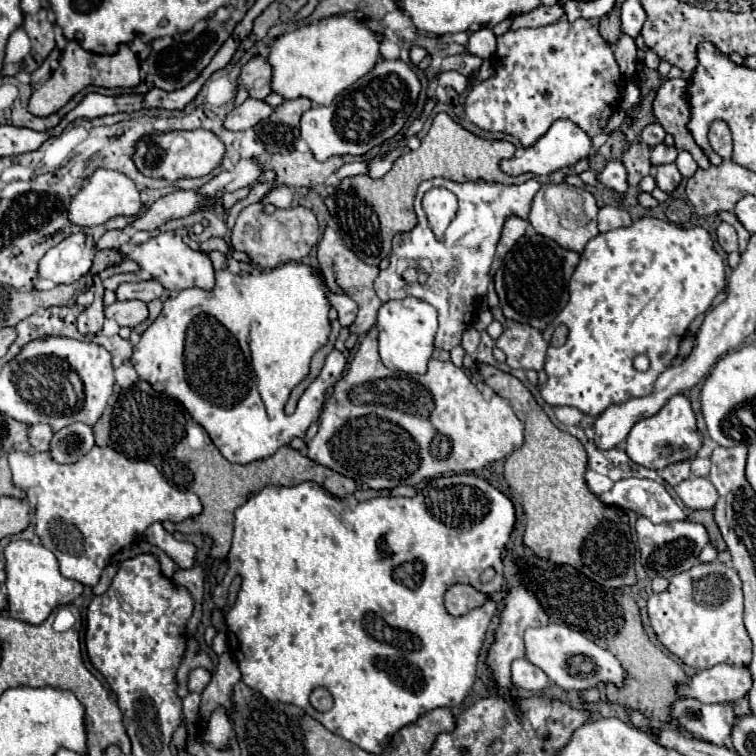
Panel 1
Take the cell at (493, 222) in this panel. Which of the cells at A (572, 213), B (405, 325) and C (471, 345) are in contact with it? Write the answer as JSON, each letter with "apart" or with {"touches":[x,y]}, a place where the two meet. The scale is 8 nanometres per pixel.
{"A":{"touches":[532,200]},"B":{"touches":[428,303]},"C":{"touches":[463,333]}}

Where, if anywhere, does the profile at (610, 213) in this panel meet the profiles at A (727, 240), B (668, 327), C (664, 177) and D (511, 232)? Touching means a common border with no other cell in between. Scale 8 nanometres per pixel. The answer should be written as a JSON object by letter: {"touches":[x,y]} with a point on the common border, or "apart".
{"A":"apart","B":{"touches":[616,228]},"C":"apart","D":"apart"}

